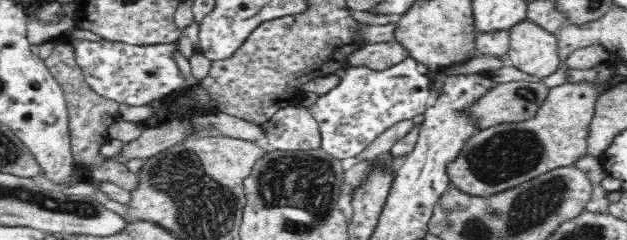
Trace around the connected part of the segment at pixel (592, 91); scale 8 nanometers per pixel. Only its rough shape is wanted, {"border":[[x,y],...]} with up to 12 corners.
{"border":[[597,83],[477,131],[447,166],[485,197],[588,154]]}

